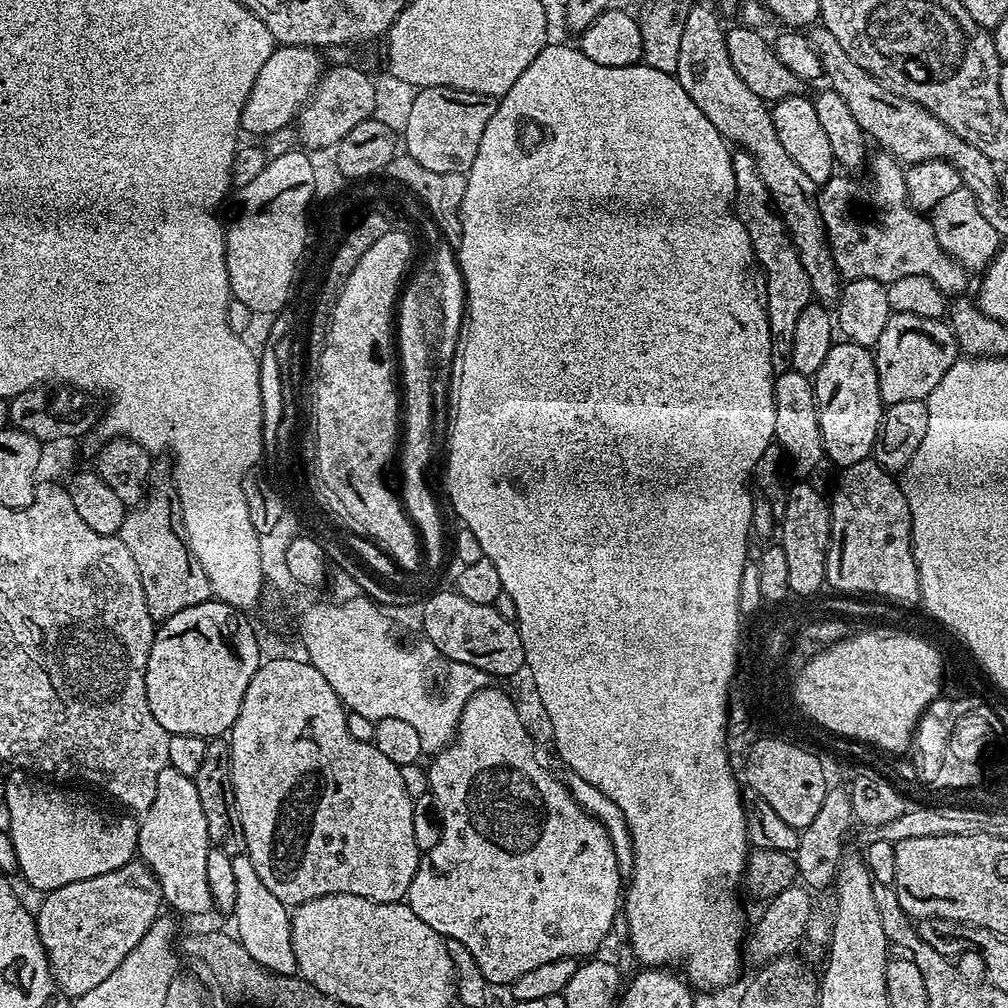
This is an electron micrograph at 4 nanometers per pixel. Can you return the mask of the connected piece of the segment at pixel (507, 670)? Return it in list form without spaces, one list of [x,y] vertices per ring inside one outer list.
[[[454,590],[448,592],[433,591],[423,601],[424,632],[427,640],[440,651],[445,661],[466,662],[487,672],[489,677],[512,676],[524,668],[522,638],[513,621],[502,618],[491,604],[470,602]]]

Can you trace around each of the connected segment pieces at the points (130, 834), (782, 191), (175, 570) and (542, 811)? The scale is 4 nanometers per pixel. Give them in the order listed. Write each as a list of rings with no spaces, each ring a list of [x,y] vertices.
[[[24,770],[9,771],[4,784],[6,796],[4,804],[10,810],[10,826],[7,830],[12,839],[14,854],[17,855],[19,875],[40,894],[58,890],[62,886],[70,886],[70,882],[82,882],[86,878],[98,878],[98,874],[110,874],[110,870],[118,870],[122,866],[133,863],[137,855],[138,834],[140,825],[132,814],[121,814],[119,811],[107,812],[99,808],[88,796],[75,792],[72,788],[59,788],[56,784],[47,784],[36,774]]]
[[[692,6],[688,9],[686,26],[682,29],[682,43],[678,49],[675,78],[682,90],[694,98],[694,106],[698,106],[698,110],[702,110],[702,114],[714,122],[714,130],[718,130],[729,145],[749,152],[756,160],[758,174],[762,174],[762,182],[768,187],[770,199],[780,213],[784,229],[792,239],[794,250],[798,250],[802,258],[802,267],[806,270],[806,278],[810,278],[813,297],[820,302],[835,302],[840,299],[842,277],[832,257],[816,201],[818,186],[799,168],[798,162],[792,161],[790,154],[782,150],[782,142],[778,142],[778,132],[774,130],[771,107],[758,98],[758,94],[754,94],[754,90],[750,90],[742,78],[738,78],[738,70],[734,70],[734,62],[730,62],[730,52],[726,50],[725,29],[720,28],[720,20],[715,16],[717,13],[709,8]]]
[[[153,471],[147,496],[142,503],[125,511],[118,533],[126,550],[130,550],[130,558],[134,558],[134,566],[138,566],[138,578],[142,578],[146,606],[152,619],[157,622],[174,618],[174,614],[190,610],[190,606],[198,606],[213,599],[210,578],[206,578],[202,562],[194,558],[194,554],[188,549],[187,539],[178,531],[178,526],[183,523],[173,473]]]
[[[489,686],[475,692],[466,702],[456,727],[452,743],[446,745],[441,752],[435,753],[432,765],[427,765],[428,787],[436,805],[440,822],[440,841],[428,853],[421,855],[420,865],[414,874],[414,882],[410,882],[410,890],[406,897],[409,908],[414,910],[422,921],[446,941],[462,942],[474,962],[485,976],[489,985],[504,984],[510,986],[522,974],[531,974],[538,966],[546,966],[546,962],[555,960],[571,960],[573,958],[592,958],[597,955],[600,943],[612,932],[612,923],[618,920],[622,908],[622,867],[615,857],[614,846],[610,834],[598,821],[572,797],[571,790],[563,779],[556,777],[552,769],[553,757],[542,745],[536,744],[534,737],[528,733],[516,704],[500,688]]]

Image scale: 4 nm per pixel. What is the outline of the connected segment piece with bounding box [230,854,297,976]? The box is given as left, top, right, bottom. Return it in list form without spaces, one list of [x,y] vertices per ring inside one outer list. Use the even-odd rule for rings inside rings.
[[[245,854],[233,856],[234,883],[238,886],[238,898],[234,898],[234,910],[230,913],[231,919],[236,919],[234,929],[237,939],[242,942],[250,956],[257,960],[261,966],[271,972],[277,972],[283,976],[297,973],[294,956],[292,926],[290,920],[289,905],[278,902],[262,878],[258,878],[258,870],[254,870],[254,862]]]

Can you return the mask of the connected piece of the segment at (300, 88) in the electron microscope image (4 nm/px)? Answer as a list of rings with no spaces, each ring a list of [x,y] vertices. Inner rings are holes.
[[[297,44],[273,47],[270,58],[266,58],[266,66],[258,70],[258,78],[254,78],[254,86],[250,86],[246,106],[242,106],[241,133],[249,132],[252,135],[249,137],[263,138],[274,130],[289,127],[308,103],[308,97],[315,92],[326,71],[326,63],[320,56],[323,55],[317,49],[303,48]]]

